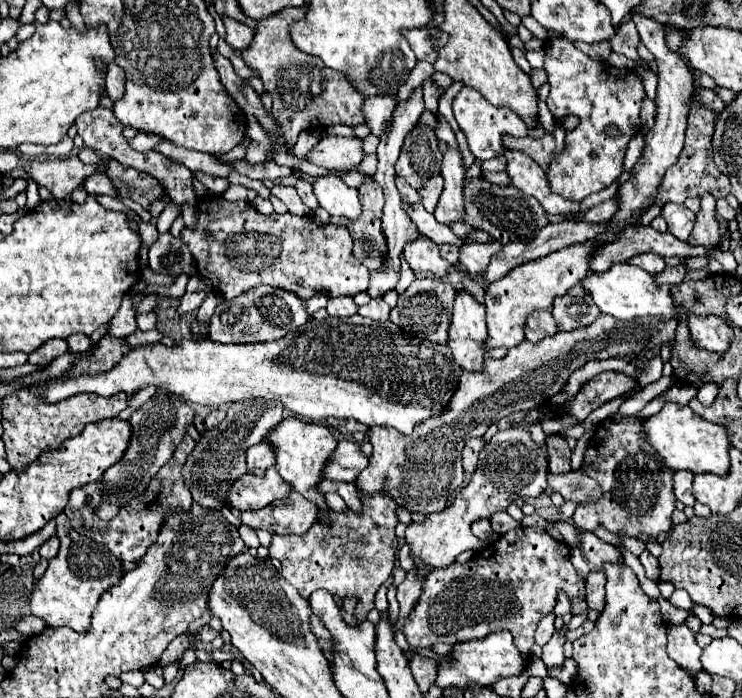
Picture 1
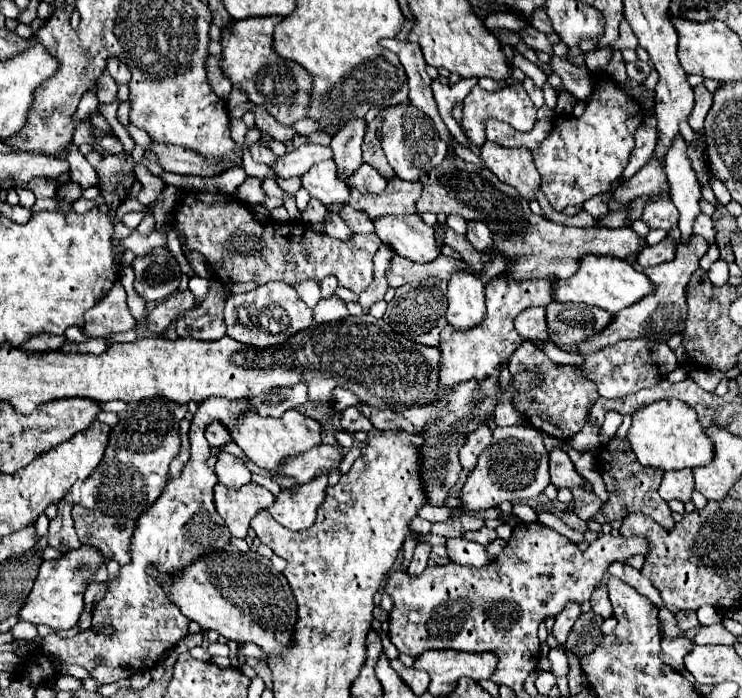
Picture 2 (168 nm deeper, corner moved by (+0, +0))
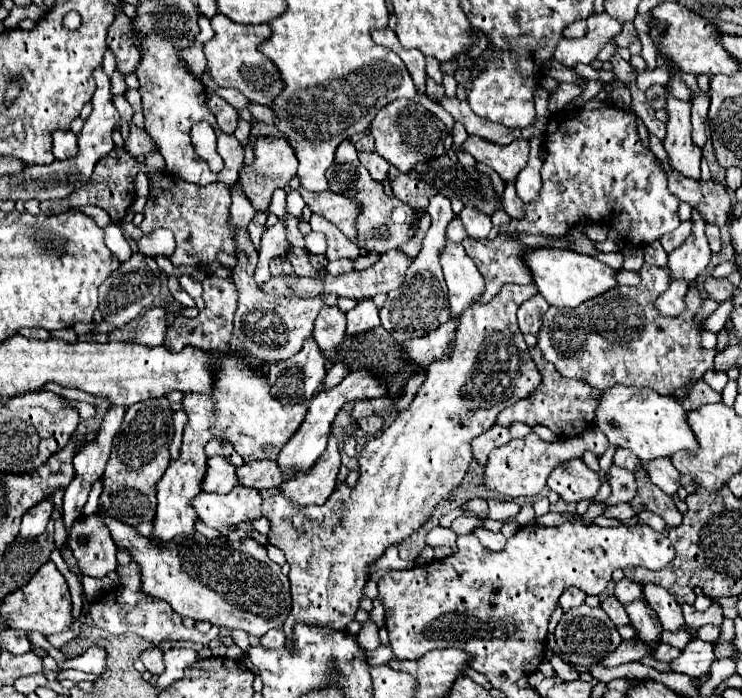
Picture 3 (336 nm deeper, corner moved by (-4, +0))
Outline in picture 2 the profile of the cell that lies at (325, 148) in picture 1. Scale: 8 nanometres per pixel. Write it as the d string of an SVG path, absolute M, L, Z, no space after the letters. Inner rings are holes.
M303 144L295 148L293 152L287 152L285 156L277 158L275 162L275 172L277 176L289 178L289 176L303 176L311 166L331 160L331 148L329 146L319 146L319 144Z

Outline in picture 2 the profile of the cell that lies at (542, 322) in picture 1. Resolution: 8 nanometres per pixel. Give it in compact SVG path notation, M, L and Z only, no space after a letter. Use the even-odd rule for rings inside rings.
M545 308L523 310L515 318L515 330L521 334L523 340L549 340Z

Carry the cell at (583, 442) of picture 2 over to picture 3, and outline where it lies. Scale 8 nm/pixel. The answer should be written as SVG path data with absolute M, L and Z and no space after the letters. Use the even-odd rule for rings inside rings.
M643 264L641 282L637 286L617 286L615 290L607 290L599 298L591 298L591 302L583 302L575 310L549 306L543 314L543 322L537 334L537 346L543 352L547 362L555 364L557 372L565 378L575 378L591 384L597 390L609 388L613 384L625 386L647 386L663 396L671 396L675 390L687 386L687 382L697 382L703 378L707 370L713 370L713 358L717 350L707 350L701 346L701 330L695 322L695 314L701 308L701 294L697 288L691 288L685 296L687 314L683 318L663 318L659 310L655 310L655 298L663 294L669 286L669 268L657 268L651 264Z

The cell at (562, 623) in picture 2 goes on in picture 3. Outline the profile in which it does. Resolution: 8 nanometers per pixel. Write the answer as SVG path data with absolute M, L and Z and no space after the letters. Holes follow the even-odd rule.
M575 586L567 588L561 598L559 598L559 604L563 606L563 610L569 610L569 608L575 608L575 606L581 606L585 602L585 594L581 590L575 590Z

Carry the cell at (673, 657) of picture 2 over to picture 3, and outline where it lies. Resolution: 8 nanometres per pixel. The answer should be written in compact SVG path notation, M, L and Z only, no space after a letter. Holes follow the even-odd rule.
M659 642L659 646L655 646L653 658L655 658L655 660L661 660L661 662L671 662L671 660L677 658L679 654L681 654L679 648L673 648L673 646L669 646L669 644Z

